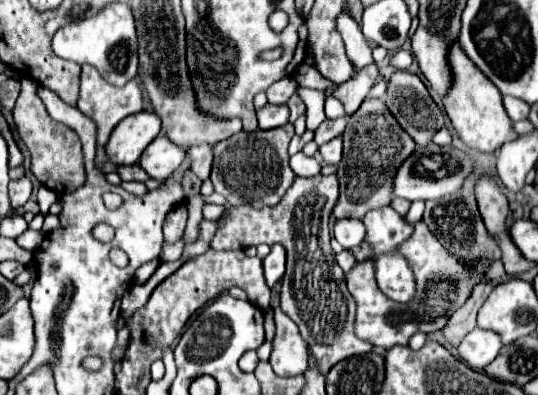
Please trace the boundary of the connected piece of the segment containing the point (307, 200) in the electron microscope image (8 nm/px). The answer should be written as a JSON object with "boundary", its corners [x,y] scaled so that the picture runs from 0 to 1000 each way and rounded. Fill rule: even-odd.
{"boundary":[[[586,443],[586,448],[548,448],[545,468],[530,489],[530,499],[511,524],[470,529],[470,524],[429,524],[426,539],[407,554],[407,575],[400,600],[392,605],[392,630],[400,635],[437,635],[455,625],[494,615],[504,623],[519,615],[535,641],[532,678],[520,734],[520,777],[552,818],[563,858],[578,878],[578,894],[597,934],[608,944],[623,919],[652,899],[675,899],[693,889],[693,878],[667,858],[656,838],[660,818],[660,762],[641,722],[641,691],[623,666],[619,630],[612,620],[612,544],[630,499],[630,453],[626,443]],[[559,635],[567,635],[567,691],[545,691],[546,653],[559,656]]]}

